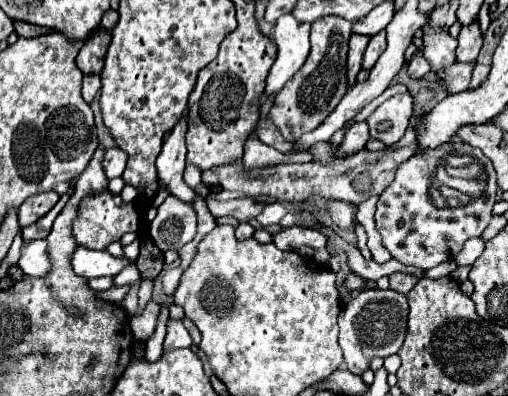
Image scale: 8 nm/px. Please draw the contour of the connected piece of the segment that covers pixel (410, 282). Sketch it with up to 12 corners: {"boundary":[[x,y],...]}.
{"boundary":[[405,272],[389,276],[393,290],[407,294],[417,284],[417,278]]}

